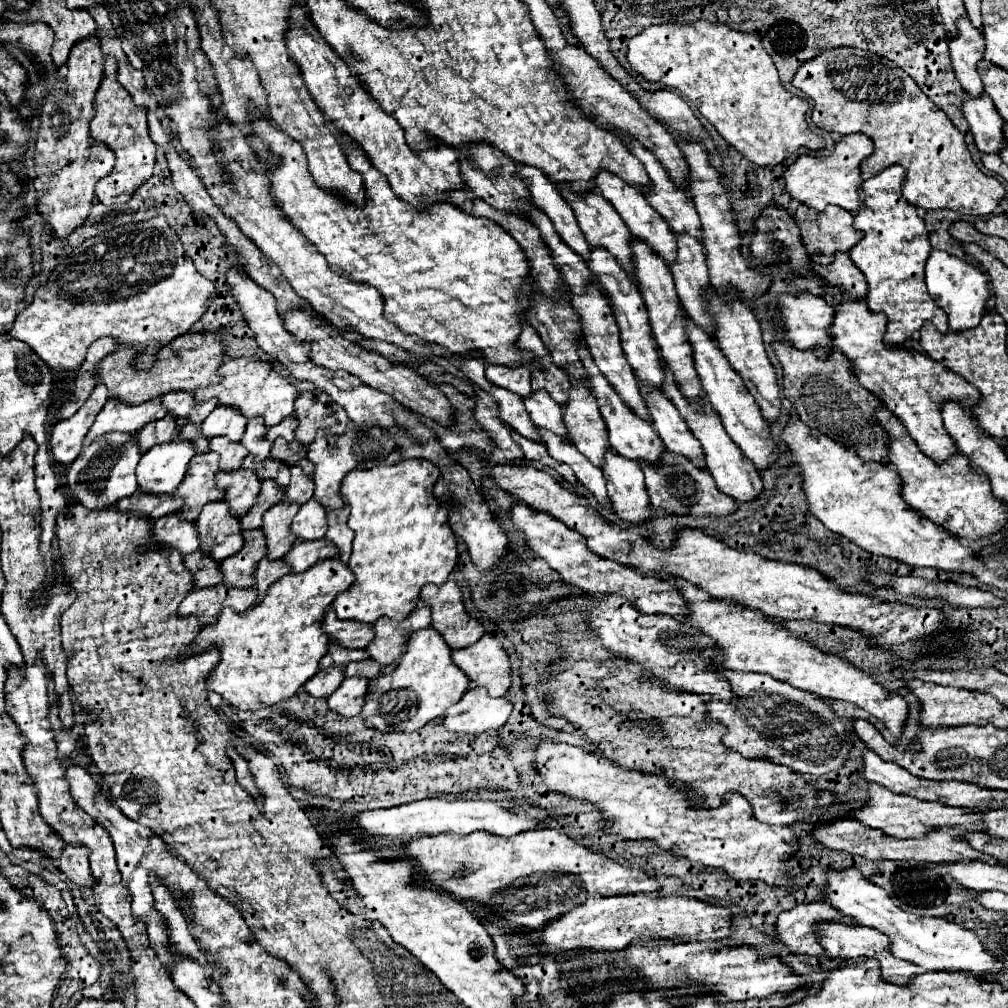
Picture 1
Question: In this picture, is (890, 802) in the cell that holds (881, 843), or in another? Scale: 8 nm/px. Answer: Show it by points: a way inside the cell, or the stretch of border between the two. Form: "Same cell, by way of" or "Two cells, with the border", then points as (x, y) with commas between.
Two cells, with the border (846, 816), (854, 818), (871, 828), (879, 829), (889, 836), (902, 839), (924, 838), (935, 830), (949, 828)

